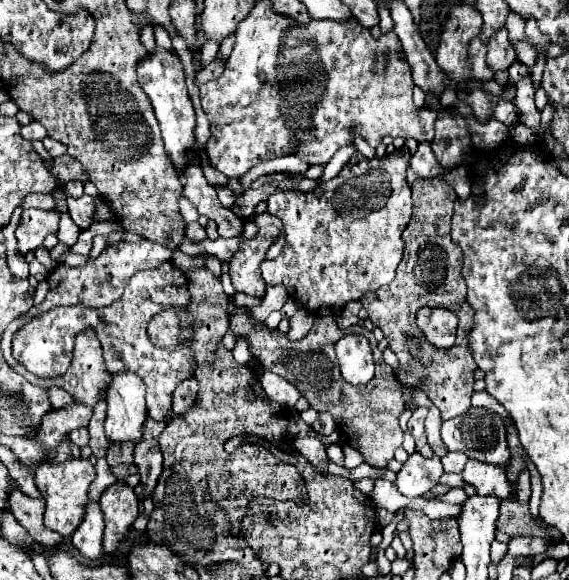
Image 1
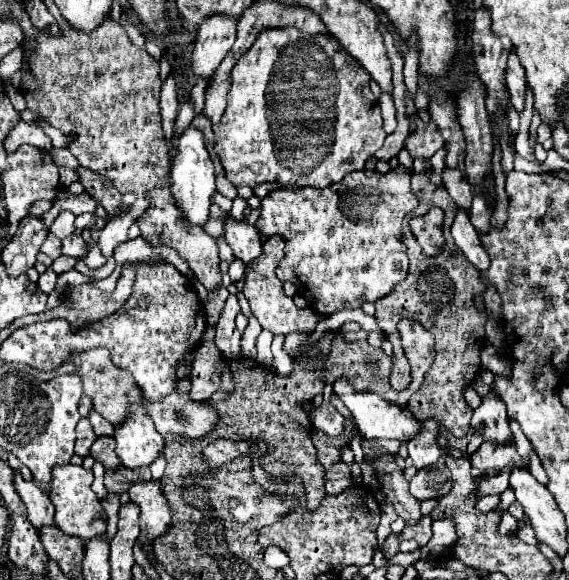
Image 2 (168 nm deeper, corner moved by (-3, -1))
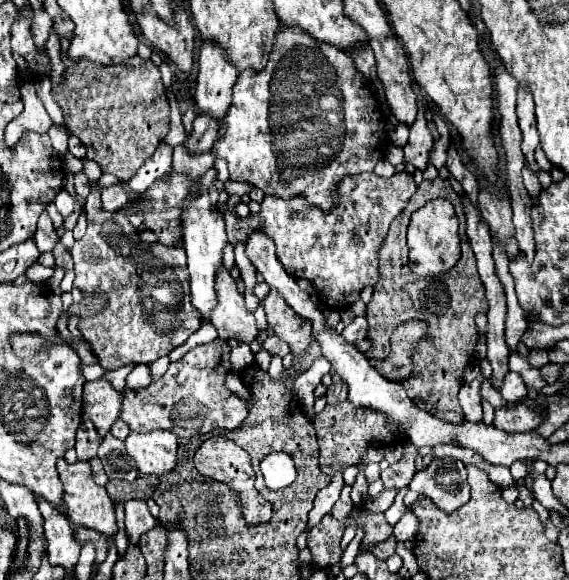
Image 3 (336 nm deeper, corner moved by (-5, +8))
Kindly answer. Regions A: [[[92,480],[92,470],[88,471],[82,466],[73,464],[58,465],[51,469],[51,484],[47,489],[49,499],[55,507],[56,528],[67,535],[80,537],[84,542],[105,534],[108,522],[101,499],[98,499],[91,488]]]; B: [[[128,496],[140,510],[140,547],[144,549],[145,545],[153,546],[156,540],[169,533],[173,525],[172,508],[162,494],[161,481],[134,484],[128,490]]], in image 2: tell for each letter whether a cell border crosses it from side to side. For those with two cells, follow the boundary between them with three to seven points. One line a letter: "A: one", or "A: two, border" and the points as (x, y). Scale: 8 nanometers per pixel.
A: one
B: one

